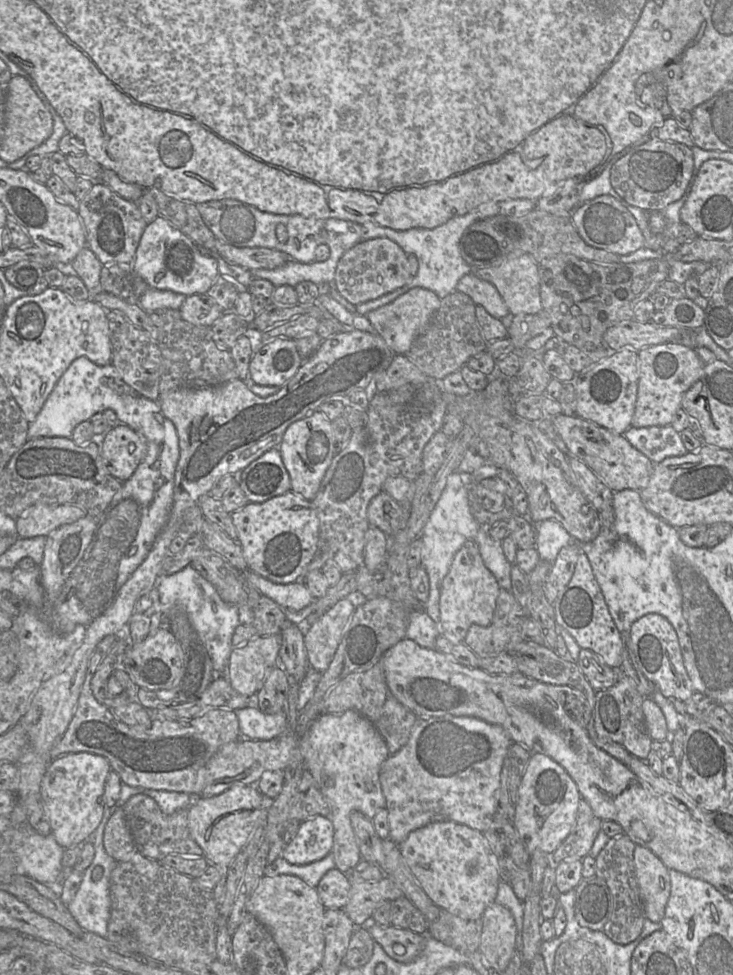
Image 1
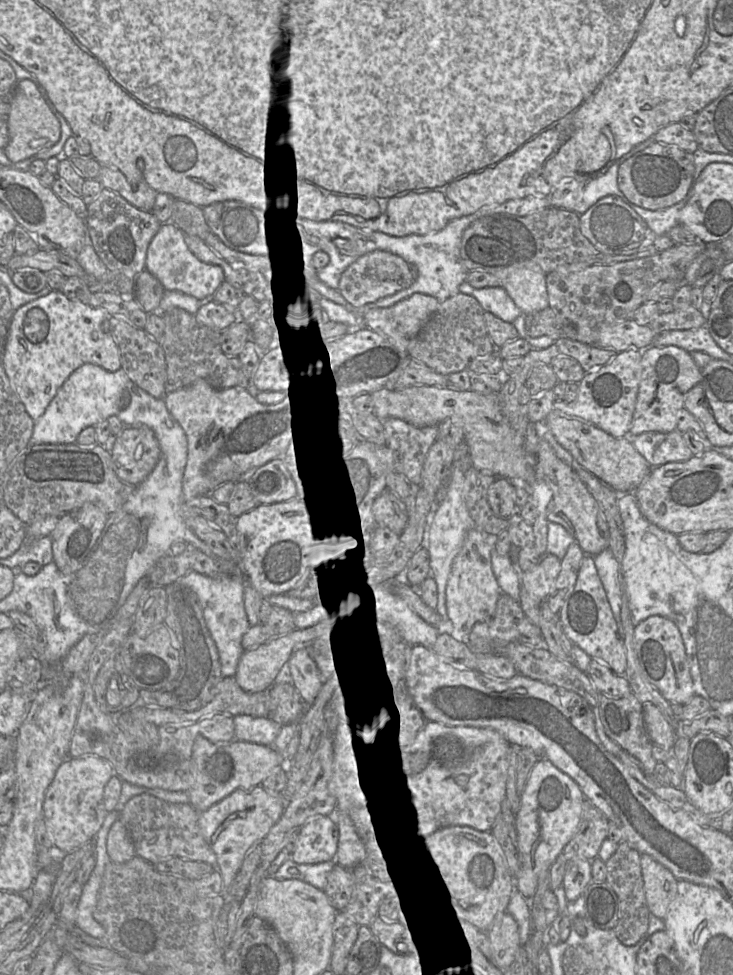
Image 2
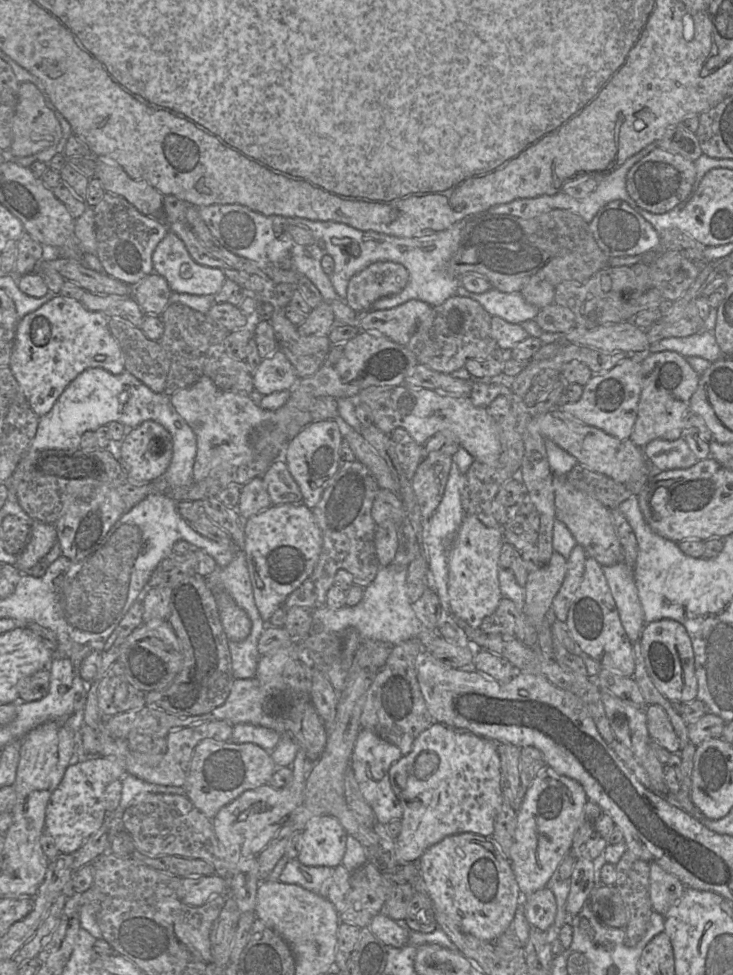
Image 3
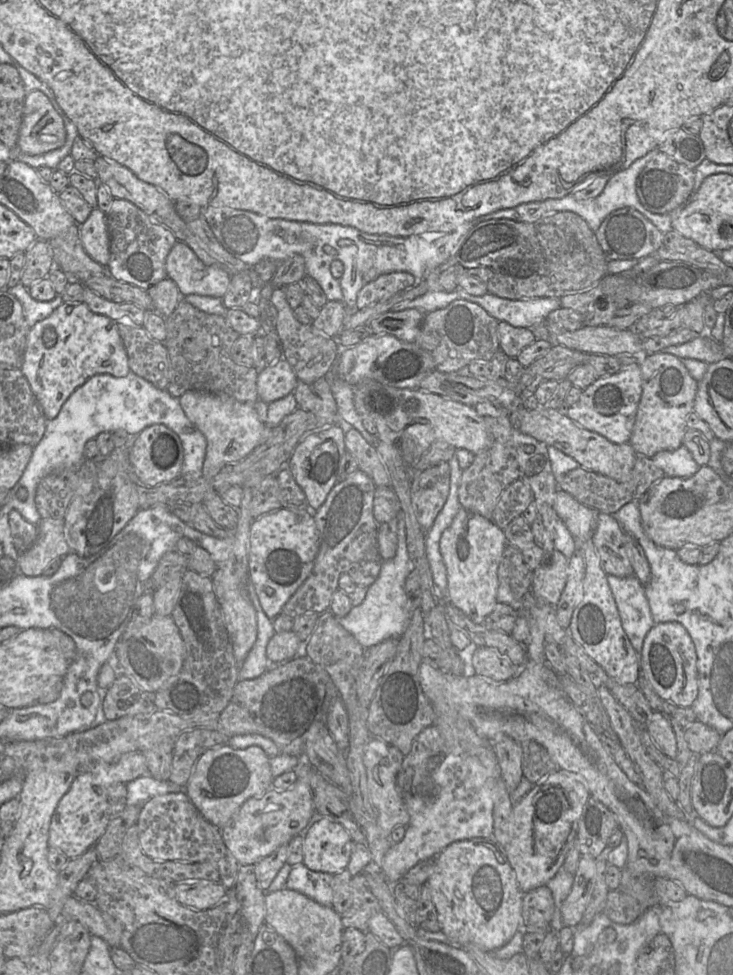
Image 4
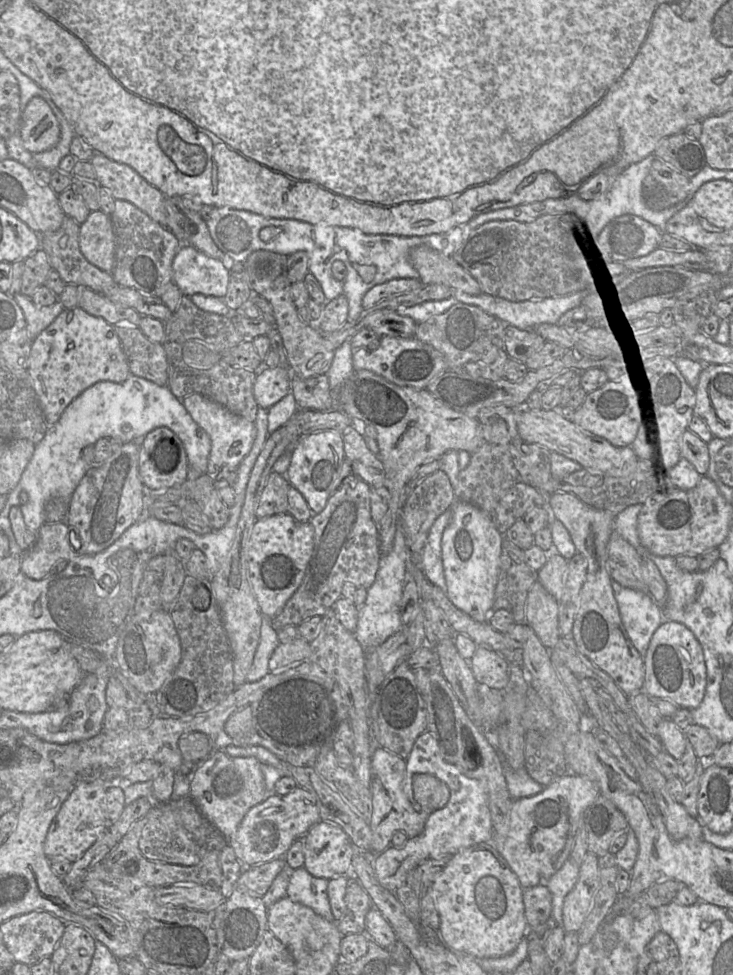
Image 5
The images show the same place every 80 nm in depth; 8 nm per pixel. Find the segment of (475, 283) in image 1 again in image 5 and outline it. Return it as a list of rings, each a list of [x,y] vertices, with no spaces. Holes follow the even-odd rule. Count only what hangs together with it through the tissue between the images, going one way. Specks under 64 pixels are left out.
[[[453,290],[452,296],[460,303],[479,307],[506,325],[532,329],[540,324],[557,324],[559,318],[568,310],[578,307],[588,293],[576,292],[563,297],[525,301],[508,301],[484,293],[470,295],[461,290]]]

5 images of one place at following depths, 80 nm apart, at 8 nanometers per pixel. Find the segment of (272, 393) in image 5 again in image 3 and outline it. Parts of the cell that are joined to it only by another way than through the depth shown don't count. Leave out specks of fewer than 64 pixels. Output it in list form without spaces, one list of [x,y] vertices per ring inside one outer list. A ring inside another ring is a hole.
[[[281,350],[262,359],[253,374],[254,390],[263,396],[274,392],[289,391],[298,380],[296,371]]]

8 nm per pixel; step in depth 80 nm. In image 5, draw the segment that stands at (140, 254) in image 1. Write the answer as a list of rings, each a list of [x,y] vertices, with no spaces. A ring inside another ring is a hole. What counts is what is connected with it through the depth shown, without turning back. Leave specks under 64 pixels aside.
[[[181,245],[173,262],[173,282],[182,295],[203,294],[223,299],[227,293],[230,266],[190,245]]]

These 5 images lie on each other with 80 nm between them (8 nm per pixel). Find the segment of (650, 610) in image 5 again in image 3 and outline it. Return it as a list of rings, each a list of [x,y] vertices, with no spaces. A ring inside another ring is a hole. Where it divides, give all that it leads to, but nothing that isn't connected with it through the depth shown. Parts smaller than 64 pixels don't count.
[[[618,563],[605,577],[616,603],[620,620],[630,641],[639,641],[645,626],[644,613],[634,580],[634,567]]]

